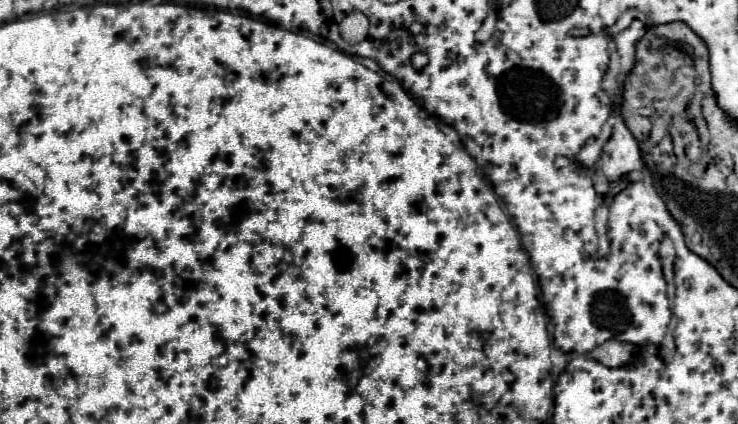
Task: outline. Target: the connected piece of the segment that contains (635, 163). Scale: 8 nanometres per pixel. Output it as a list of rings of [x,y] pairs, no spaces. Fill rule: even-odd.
[[[622,117],[613,128],[613,134],[607,142],[607,150],[603,156],[603,168],[607,168],[607,178],[611,184],[617,182],[617,178],[633,172],[633,170],[643,170],[647,168],[643,162],[643,154],[639,148],[637,138],[631,134],[631,130],[625,126]]]

